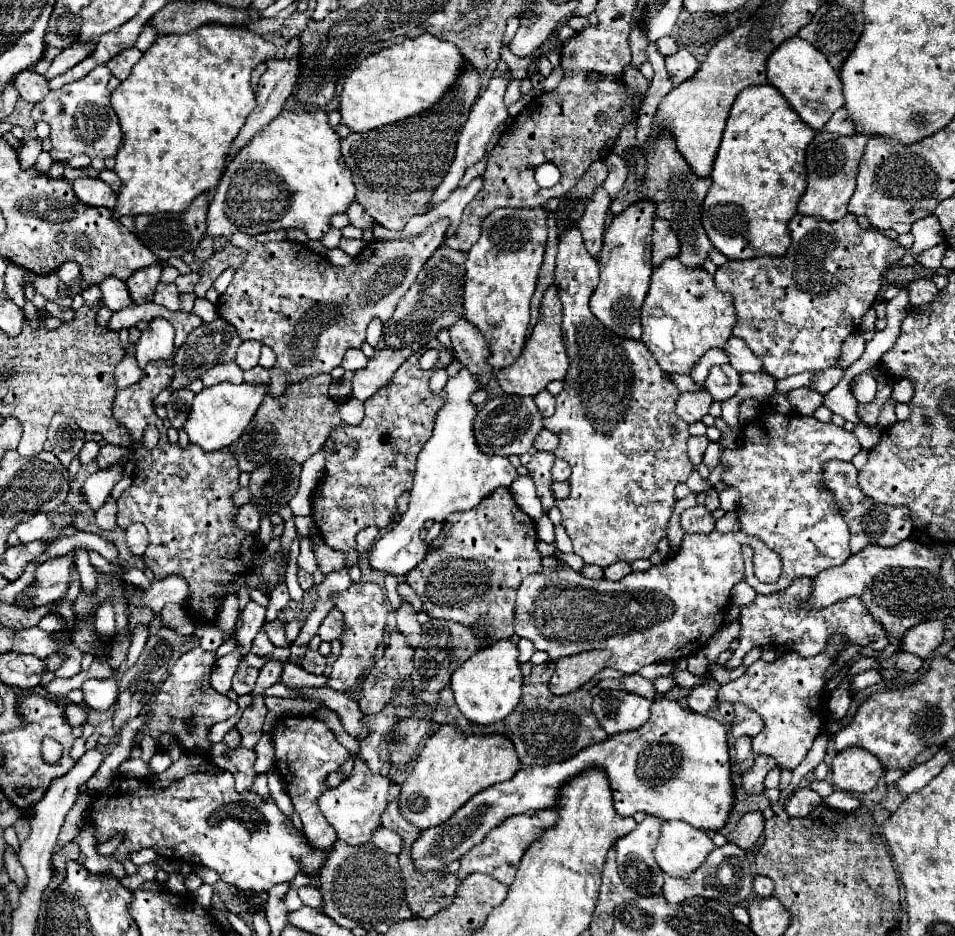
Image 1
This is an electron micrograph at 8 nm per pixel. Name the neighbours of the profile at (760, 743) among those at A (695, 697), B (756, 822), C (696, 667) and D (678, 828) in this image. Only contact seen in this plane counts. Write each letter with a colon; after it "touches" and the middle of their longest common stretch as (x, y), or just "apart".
A: touches (716, 693)
B: apart
C: apart
D: apart

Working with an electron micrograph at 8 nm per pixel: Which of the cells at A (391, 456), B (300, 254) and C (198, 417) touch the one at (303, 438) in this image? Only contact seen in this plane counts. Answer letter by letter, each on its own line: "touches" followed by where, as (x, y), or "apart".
A: touches (330, 435)
B: touches (296, 383)
C: touches (251, 421)

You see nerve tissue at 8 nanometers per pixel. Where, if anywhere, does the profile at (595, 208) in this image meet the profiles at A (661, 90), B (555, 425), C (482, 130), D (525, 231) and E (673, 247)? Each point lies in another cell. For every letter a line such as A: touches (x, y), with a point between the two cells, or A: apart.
A: touches (609, 207)
B: touches (584, 245)
C: apart
D: apart
E: apart

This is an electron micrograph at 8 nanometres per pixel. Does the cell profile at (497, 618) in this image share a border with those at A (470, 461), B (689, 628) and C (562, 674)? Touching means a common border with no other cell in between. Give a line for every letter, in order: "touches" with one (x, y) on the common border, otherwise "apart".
A: touches (476, 505)
B: touches (516, 597)
C: apart

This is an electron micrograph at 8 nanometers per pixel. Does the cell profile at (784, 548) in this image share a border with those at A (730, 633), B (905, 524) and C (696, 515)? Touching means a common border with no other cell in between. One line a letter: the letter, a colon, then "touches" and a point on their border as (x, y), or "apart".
A: apart
B: touches (822, 476)
C: apart

